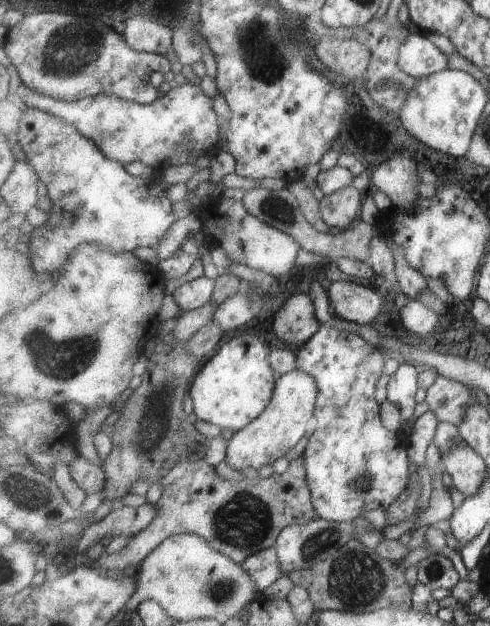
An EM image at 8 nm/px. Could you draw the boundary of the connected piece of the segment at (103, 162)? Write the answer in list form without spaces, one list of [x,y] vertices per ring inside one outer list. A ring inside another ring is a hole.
[[[24,107],[16,139],[25,152],[26,161],[34,167],[39,179],[46,185],[48,195],[54,204],[49,219],[30,233],[30,254],[39,273],[49,272],[53,276],[58,270],[62,271],[76,250],[90,244],[116,253],[132,252],[140,245],[156,250],[170,228],[179,220],[174,215],[173,202],[158,181],[150,183],[143,175],[134,176],[128,173],[122,162],[107,158],[92,138],[68,125],[65,119],[36,108]],[[55,201],[60,201],[62,214],[60,211],[55,213]],[[63,213],[76,213],[78,217],[82,217],[78,219],[80,231],[58,231],[58,220],[64,220]]]

